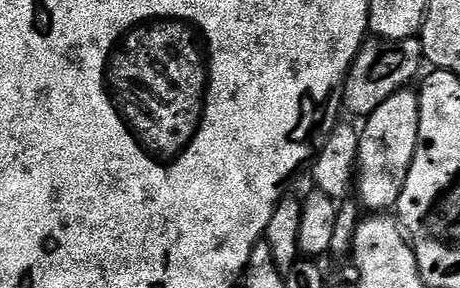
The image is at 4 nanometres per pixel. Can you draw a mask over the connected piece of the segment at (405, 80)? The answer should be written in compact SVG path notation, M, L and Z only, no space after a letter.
M370 37L361 46L361 51L355 56L349 73L346 76L344 88L344 109L353 114L367 116L383 104L395 92L406 89L409 82L417 73L422 73L423 55L421 52L420 37L404 38L398 42L392 42L390 38Z

